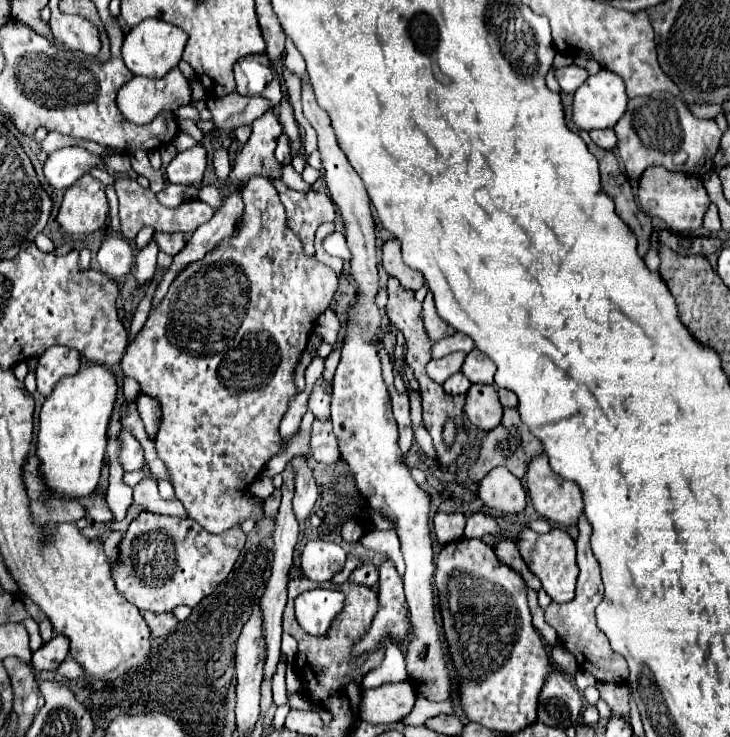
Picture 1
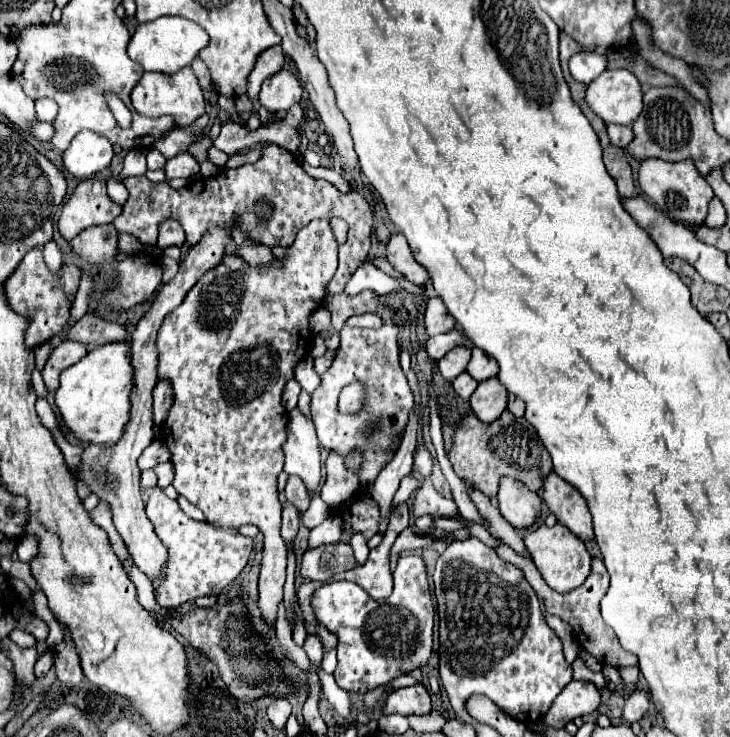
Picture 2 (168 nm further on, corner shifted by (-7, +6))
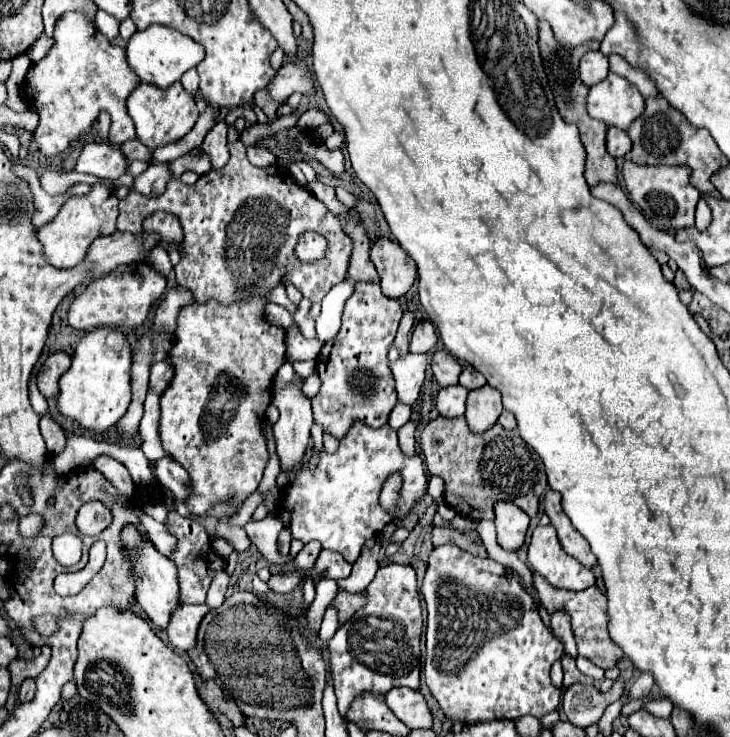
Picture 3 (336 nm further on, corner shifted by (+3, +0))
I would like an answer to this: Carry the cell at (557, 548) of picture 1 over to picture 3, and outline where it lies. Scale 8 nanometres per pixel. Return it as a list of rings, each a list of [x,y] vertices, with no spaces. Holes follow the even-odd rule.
[[[551,525],[537,527],[529,545],[529,563],[531,569],[545,577],[557,589],[583,591],[595,585],[595,575],[583,567],[577,559],[567,555],[557,539],[557,533]]]

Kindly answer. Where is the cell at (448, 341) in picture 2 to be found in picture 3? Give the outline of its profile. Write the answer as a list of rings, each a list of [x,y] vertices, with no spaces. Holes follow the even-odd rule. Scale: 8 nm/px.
[[[405,355],[397,359],[393,365],[389,365],[395,377],[397,385],[397,397],[405,405],[413,405],[419,397],[419,387],[425,379],[425,367],[427,367],[427,355]]]

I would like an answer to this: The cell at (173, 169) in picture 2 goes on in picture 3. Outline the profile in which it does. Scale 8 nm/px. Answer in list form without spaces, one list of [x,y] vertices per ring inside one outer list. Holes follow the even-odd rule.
[[[151,163],[141,175],[135,177],[133,181],[133,189],[141,195],[147,195],[147,197],[157,197],[165,191],[167,187],[167,181],[171,179],[171,173],[167,169],[165,163]]]

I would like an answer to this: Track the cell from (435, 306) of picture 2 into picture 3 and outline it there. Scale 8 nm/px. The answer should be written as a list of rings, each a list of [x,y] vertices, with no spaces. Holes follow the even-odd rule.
[[[419,321],[413,327],[411,333],[411,341],[409,341],[409,353],[427,353],[429,349],[433,349],[437,343],[437,331],[429,321]]]

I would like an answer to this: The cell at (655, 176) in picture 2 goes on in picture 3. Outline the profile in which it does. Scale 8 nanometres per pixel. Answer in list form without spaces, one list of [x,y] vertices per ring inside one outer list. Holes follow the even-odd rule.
[[[625,161],[623,165],[625,187],[631,201],[639,205],[641,213],[657,229],[683,229],[695,225],[695,207],[699,201],[699,191],[689,181],[689,167],[669,167],[669,165],[635,165]]]

